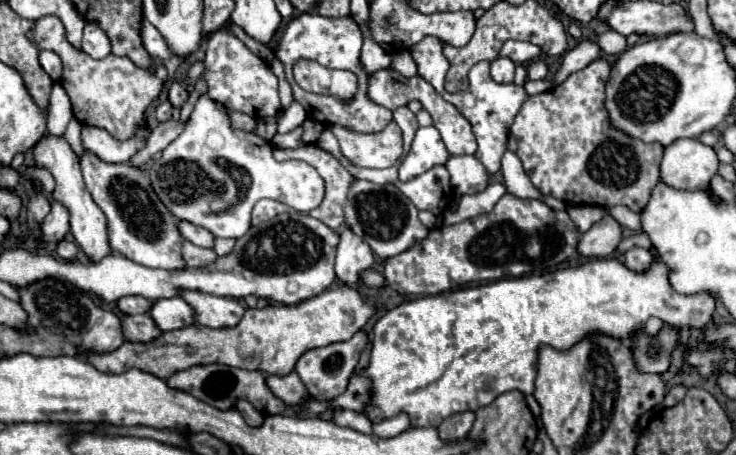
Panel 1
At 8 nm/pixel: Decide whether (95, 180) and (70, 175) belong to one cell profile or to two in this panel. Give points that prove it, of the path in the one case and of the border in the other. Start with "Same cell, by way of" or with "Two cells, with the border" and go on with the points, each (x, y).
Two cells, with the border (80, 159), (81, 171), (87, 191), (90, 191), (91, 199), (94, 199), (94, 202), (102, 210), (103, 215), (106, 215), (107, 234)

